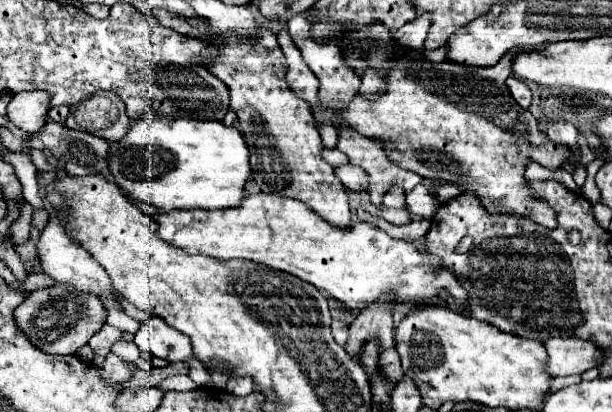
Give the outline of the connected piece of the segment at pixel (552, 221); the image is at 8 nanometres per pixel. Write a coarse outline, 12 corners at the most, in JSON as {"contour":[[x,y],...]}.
{"contour":[[382,22],[336,46],[384,68],[328,122],[488,212],[556,228],[524,166],[566,146],[514,102],[512,54],[432,62]]}

